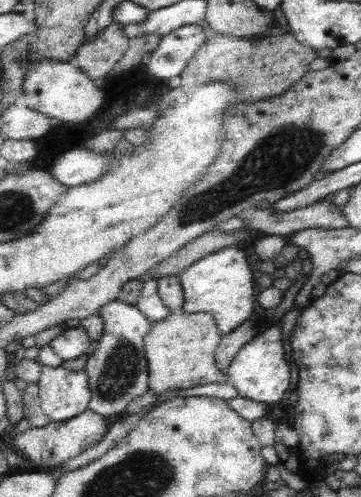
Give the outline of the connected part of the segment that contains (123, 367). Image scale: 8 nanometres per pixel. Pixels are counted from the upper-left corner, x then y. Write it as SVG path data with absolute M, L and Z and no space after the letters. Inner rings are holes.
M112 300L98 310L104 319L104 334L98 340L96 351L87 358L84 371L88 373L90 398L88 408L107 420L119 418L134 398L149 391L149 368L145 355L144 339L150 332L150 321L137 305Z

